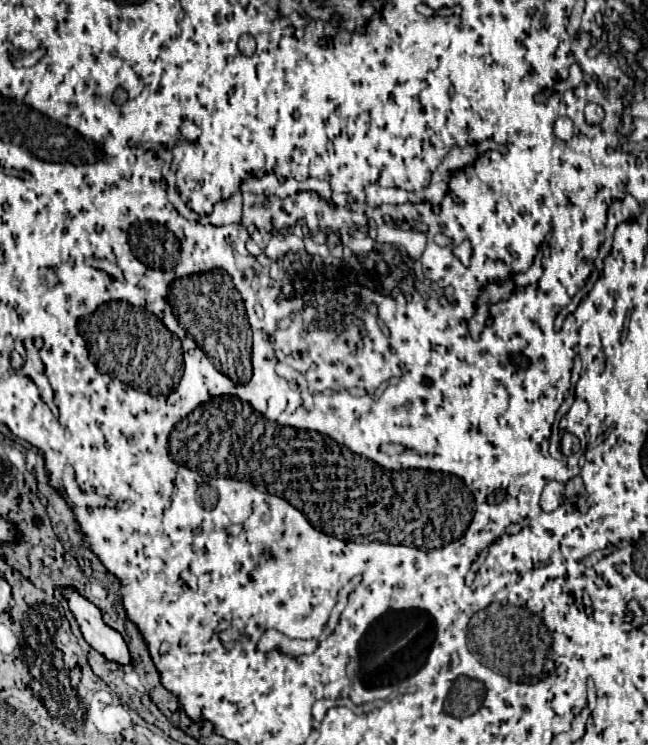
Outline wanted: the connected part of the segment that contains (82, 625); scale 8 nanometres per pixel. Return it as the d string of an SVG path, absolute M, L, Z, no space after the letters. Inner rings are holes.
M61 587L59 591L61 591L63 599L67 601L69 611L73 613L83 639L95 651L105 655L109 661L129 665L131 655L129 655L127 643L123 641L123 637L117 631L113 631L111 627L107 627L103 623L101 611L93 603L89 603L85 597L81 597L73 587Z

